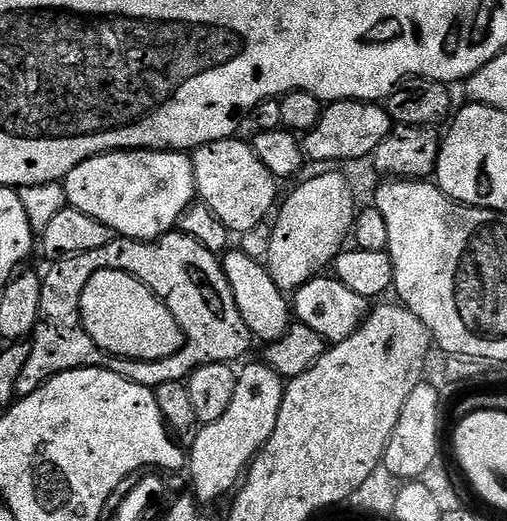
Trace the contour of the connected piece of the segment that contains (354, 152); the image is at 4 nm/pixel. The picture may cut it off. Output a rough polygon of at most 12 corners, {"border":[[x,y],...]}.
{"border":[[333,102],[306,131],[310,161],[374,155],[393,123],[374,102]]}

